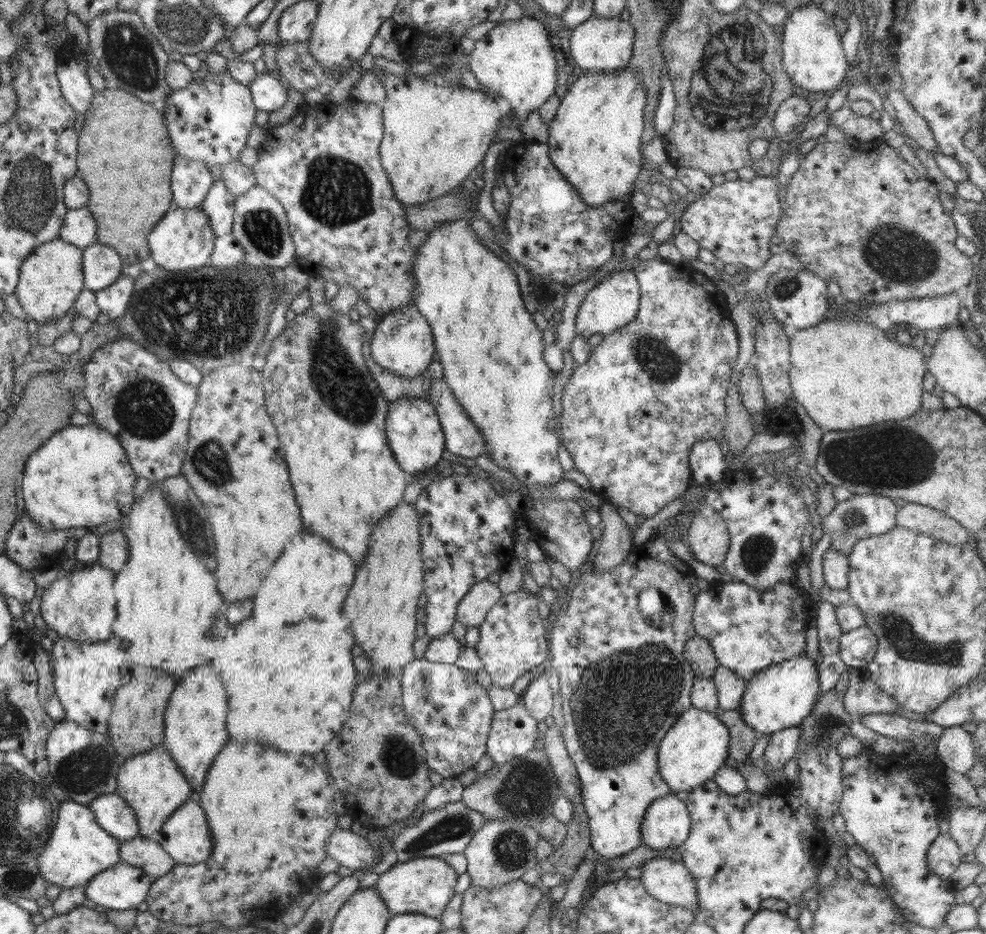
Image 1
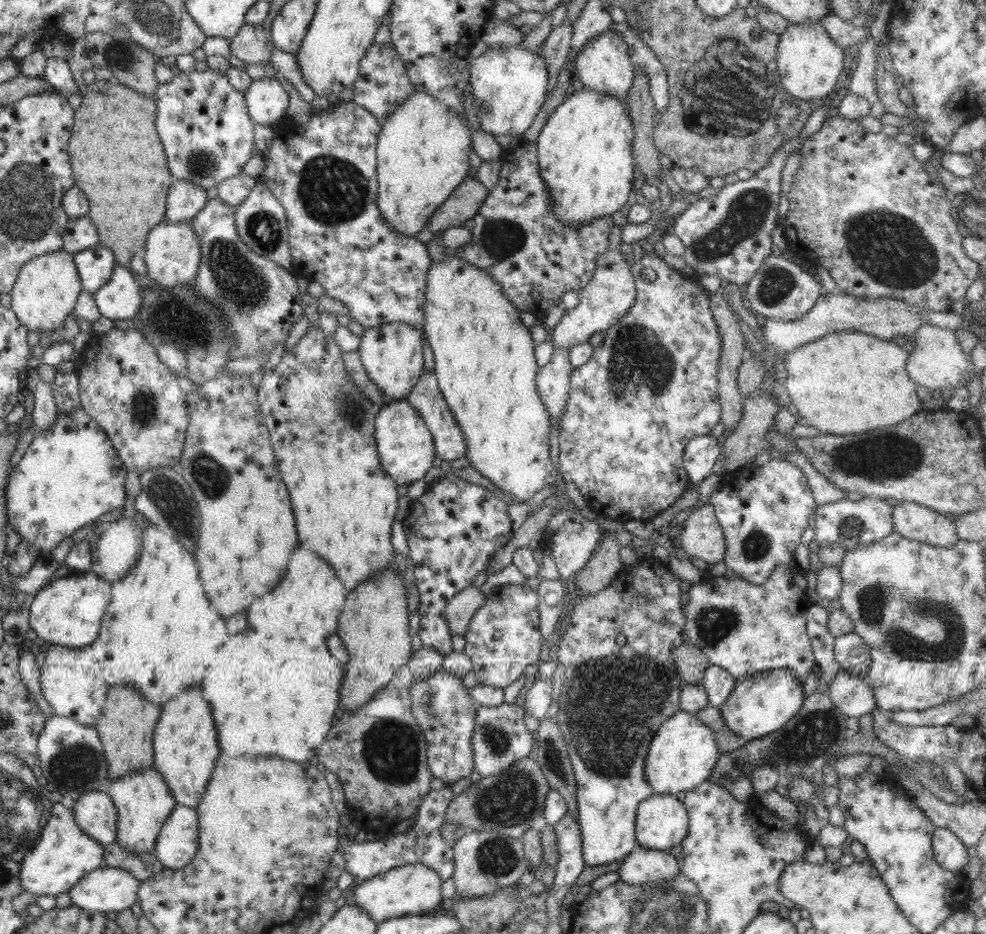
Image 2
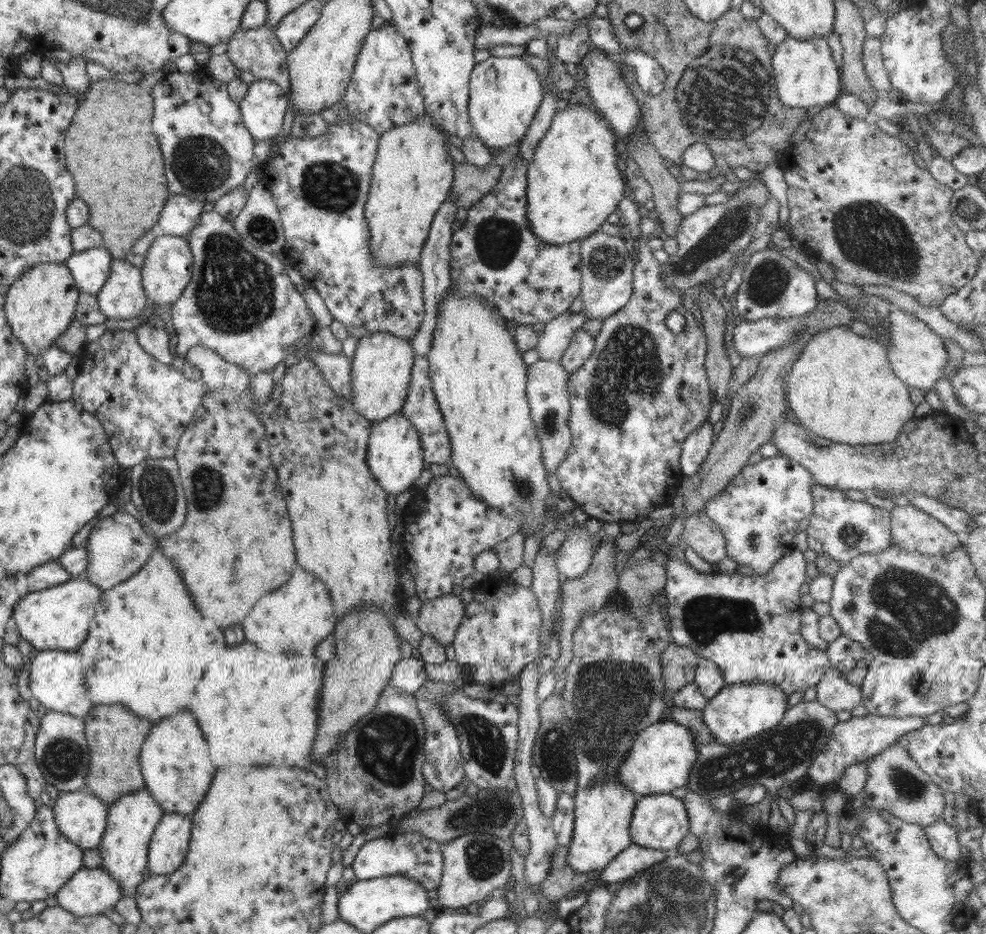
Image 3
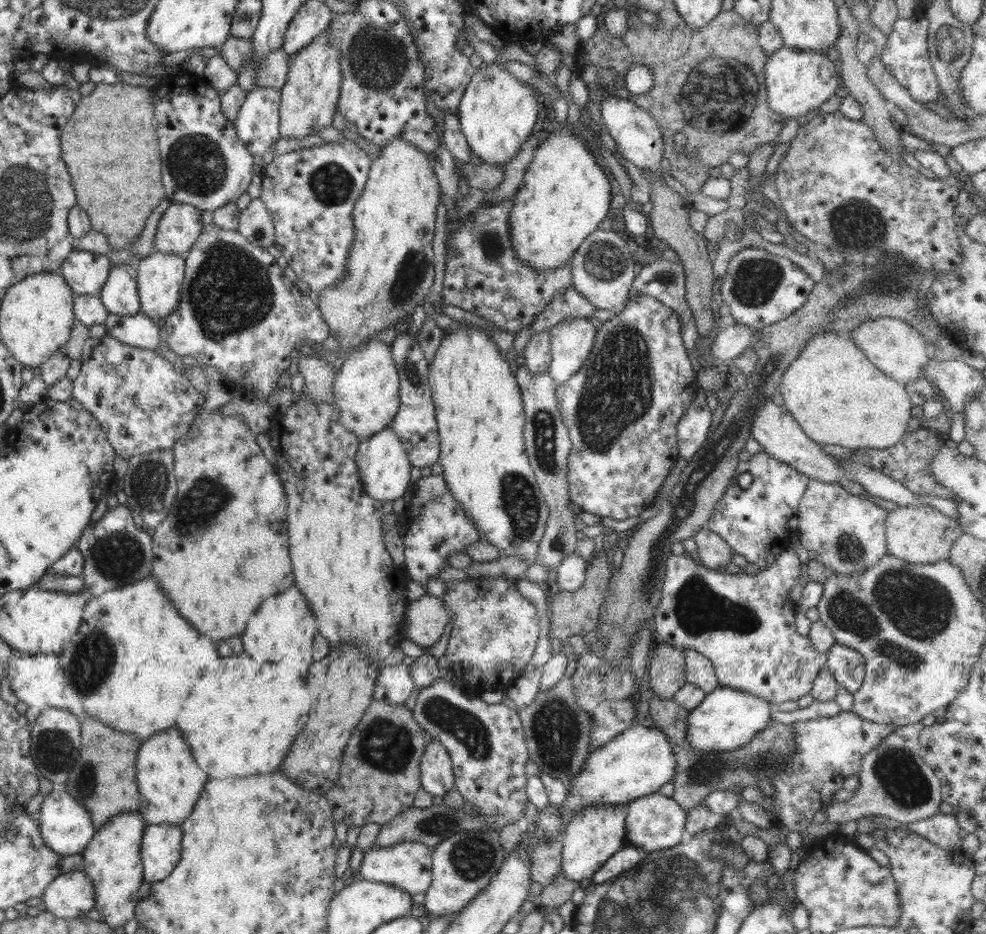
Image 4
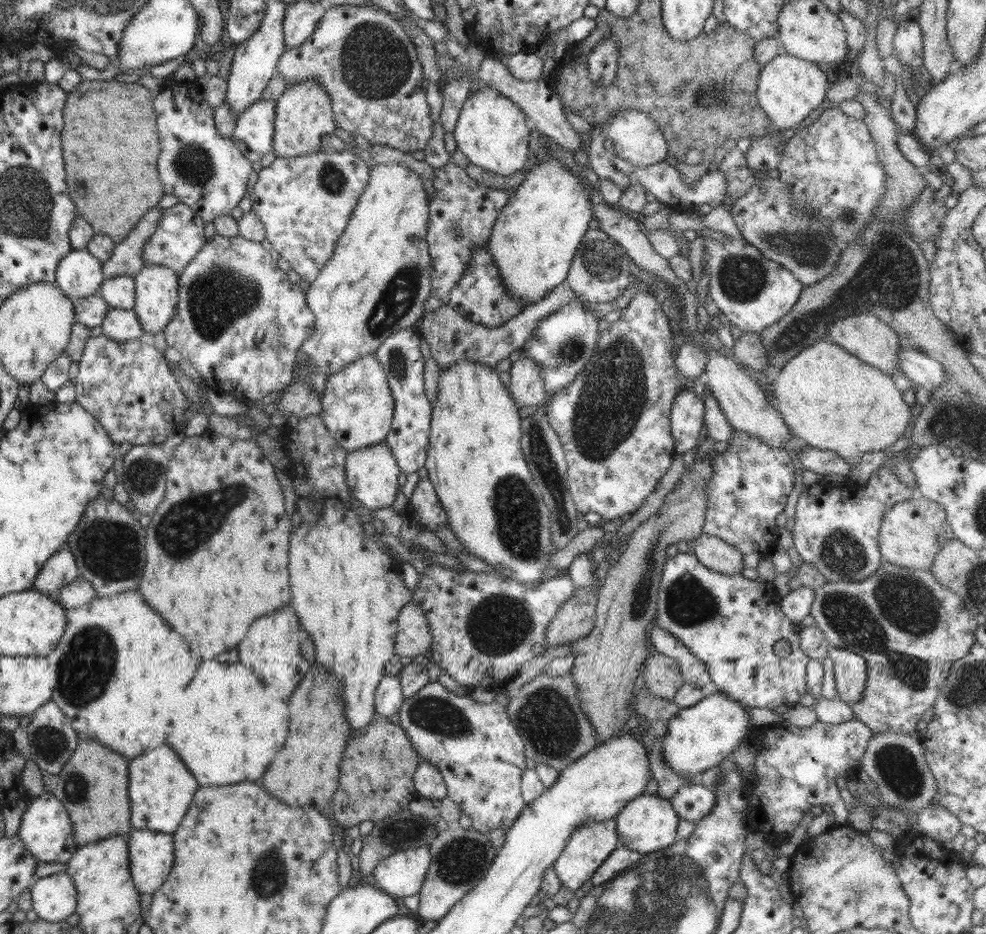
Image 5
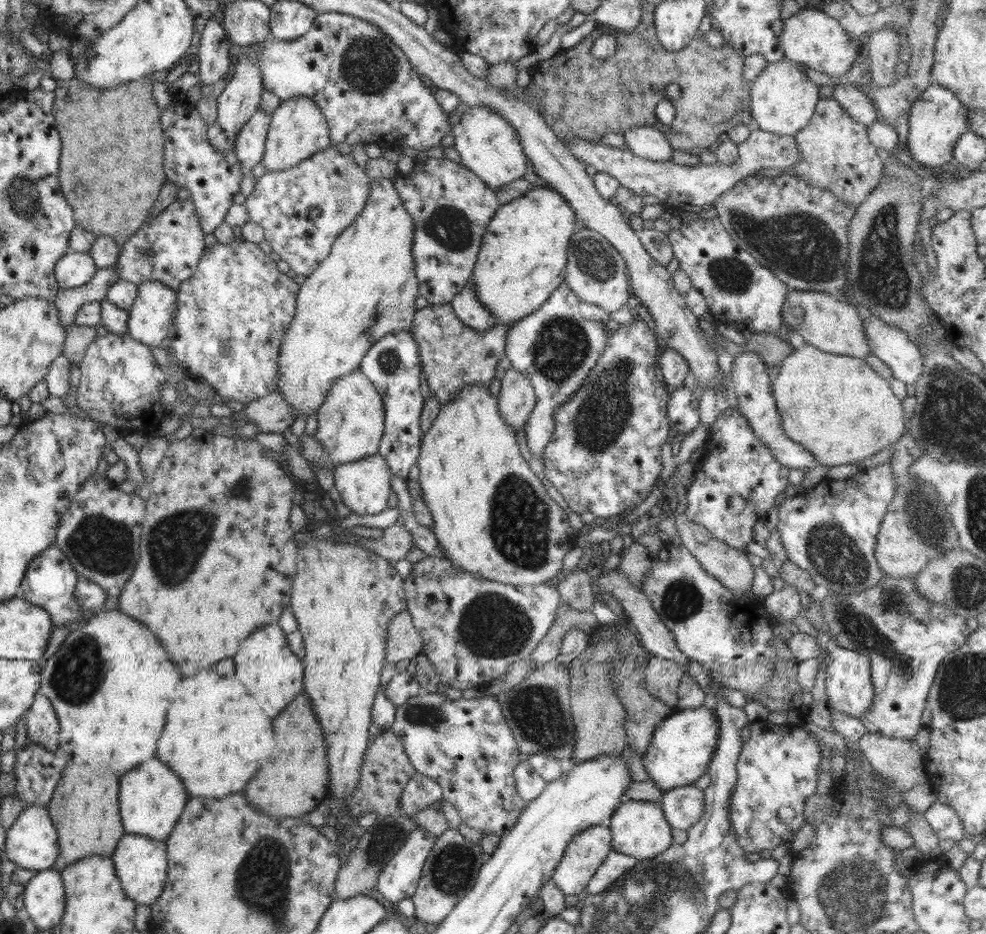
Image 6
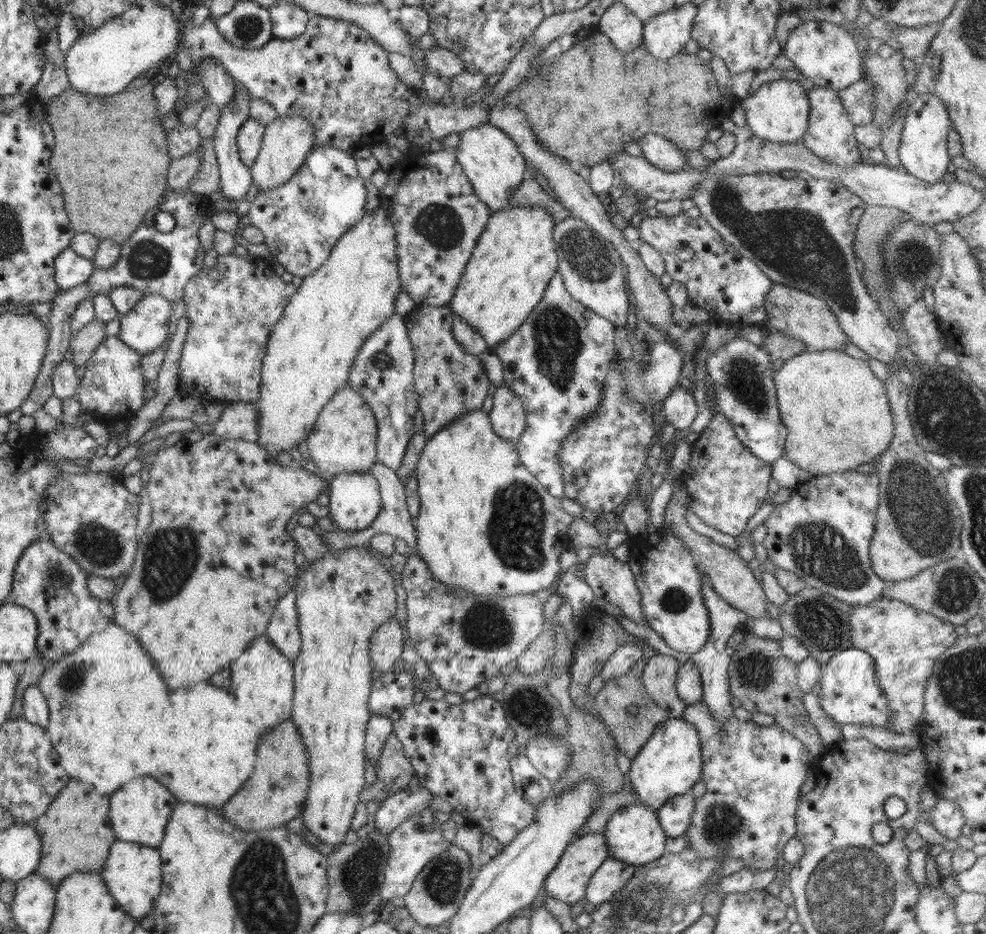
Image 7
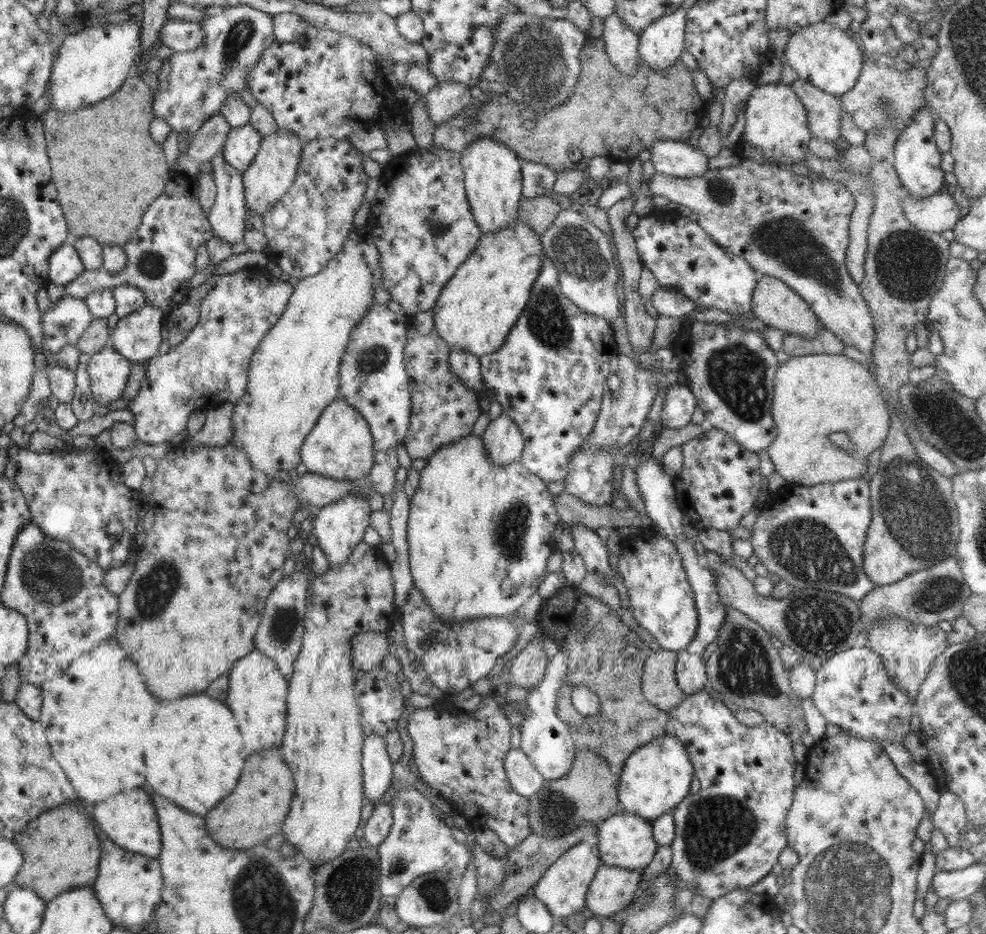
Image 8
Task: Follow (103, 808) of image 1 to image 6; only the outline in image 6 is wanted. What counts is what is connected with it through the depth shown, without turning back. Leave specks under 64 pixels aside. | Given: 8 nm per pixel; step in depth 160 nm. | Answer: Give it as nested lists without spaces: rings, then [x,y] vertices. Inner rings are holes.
[[[29,804],[6,831],[5,852],[8,860],[26,870],[50,869],[59,853],[57,827],[47,813],[46,805]]]

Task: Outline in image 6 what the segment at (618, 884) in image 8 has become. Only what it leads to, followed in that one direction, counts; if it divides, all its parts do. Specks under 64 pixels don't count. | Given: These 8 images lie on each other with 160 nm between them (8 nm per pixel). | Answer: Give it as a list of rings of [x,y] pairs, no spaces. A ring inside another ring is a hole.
[[[615,850],[610,851],[598,867],[598,870],[596,870],[594,876],[592,876],[590,882],[588,882],[586,892],[589,895],[602,894],[602,892],[611,889],[626,872],[636,866],[638,861],[639,859],[633,856],[628,856]]]

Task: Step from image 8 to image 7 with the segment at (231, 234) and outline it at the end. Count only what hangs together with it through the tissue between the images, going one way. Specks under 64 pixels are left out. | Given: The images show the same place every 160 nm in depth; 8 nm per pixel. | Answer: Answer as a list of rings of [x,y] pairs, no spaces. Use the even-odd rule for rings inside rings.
[[[244,89],[235,92],[233,99],[221,109],[220,121],[218,127],[214,131],[214,151],[216,154],[216,161],[218,161],[218,170],[220,176],[220,187],[222,187],[222,195],[228,200],[240,202],[248,193],[250,185],[252,184],[252,176],[250,169],[240,161],[237,137],[240,128],[244,121],[249,119],[249,104],[254,98],[249,93],[249,90]]]

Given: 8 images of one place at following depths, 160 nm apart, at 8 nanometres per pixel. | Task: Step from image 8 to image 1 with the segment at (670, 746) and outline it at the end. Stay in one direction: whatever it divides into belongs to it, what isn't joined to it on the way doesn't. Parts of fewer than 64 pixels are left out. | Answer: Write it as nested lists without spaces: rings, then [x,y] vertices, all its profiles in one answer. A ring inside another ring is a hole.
[[[806,655],[783,661],[759,671],[746,683],[739,714],[750,728],[766,735],[796,727],[812,712],[821,694],[819,685],[817,662],[808,659]]]

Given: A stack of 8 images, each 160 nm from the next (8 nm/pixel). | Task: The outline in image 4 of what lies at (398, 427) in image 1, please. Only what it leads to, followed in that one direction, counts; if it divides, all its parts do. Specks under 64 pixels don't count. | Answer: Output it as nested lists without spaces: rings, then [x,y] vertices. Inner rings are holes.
[[[389,427],[369,436],[362,438],[355,456],[358,476],[362,481],[364,490],[374,500],[396,500],[404,496],[408,484],[410,484],[410,464],[408,453],[402,446],[396,433]]]

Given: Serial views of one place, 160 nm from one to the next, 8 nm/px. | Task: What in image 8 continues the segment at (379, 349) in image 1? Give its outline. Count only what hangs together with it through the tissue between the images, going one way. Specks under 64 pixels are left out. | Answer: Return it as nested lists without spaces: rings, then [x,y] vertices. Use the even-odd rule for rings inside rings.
[[[344,400],[332,401],[318,417],[301,446],[300,456],[307,472],[339,481],[367,479],[374,464],[373,436],[365,418]]]

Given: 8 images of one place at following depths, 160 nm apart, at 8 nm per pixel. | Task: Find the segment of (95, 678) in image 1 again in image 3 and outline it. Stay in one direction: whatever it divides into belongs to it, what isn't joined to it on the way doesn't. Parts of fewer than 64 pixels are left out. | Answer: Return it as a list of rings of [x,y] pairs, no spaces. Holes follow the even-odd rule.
[[[37,651],[34,660],[27,664],[28,686],[32,696],[48,711],[58,711],[82,719],[94,706],[87,699],[84,671],[76,651]]]

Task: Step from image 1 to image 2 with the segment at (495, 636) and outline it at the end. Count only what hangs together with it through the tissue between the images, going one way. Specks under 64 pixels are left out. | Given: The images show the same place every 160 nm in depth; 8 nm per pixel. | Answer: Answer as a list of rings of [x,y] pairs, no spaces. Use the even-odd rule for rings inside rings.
[[[502,585],[495,587],[486,595],[486,602],[472,618],[468,632],[463,636],[466,645],[463,651],[472,661],[472,671],[476,673],[479,682],[488,686],[504,689],[523,676],[525,670],[532,669],[540,662],[541,646],[540,618],[538,613],[538,593],[528,585]]]

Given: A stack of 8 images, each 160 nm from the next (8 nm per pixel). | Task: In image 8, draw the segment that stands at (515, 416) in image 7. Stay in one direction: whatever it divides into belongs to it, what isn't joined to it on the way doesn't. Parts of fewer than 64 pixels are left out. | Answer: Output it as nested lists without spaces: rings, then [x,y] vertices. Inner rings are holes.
[[[504,413],[489,422],[481,439],[489,459],[496,464],[521,460],[524,438],[518,425]]]

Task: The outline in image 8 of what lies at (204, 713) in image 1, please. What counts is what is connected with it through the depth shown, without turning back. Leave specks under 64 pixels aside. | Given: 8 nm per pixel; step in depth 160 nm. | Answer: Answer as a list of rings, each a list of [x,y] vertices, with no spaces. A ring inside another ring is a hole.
[[[137,787],[130,793],[118,794],[95,804],[92,807],[92,817],[98,831],[104,832],[116,846],[128,852],[158,859],[161,853],[161,832],[152,794],[150,789]]]

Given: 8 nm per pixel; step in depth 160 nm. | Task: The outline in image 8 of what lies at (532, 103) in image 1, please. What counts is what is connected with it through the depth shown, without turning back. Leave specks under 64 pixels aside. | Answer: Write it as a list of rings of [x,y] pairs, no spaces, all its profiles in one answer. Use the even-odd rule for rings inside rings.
[[[486,138],[474,139],[461,154],[468,204],[481,234],[490,234],[517,222],[519,204],[523,198],[519,159],[506,145]]]

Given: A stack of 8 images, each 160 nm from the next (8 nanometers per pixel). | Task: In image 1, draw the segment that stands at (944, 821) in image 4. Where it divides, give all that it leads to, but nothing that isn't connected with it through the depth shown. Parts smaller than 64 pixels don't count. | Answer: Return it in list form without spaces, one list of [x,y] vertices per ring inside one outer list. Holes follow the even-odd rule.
[[[940,833],[927,852],[927,865],[931,877],[942,881],[950,879],[961,863],[962,856],[960,847],[949,833]]]

